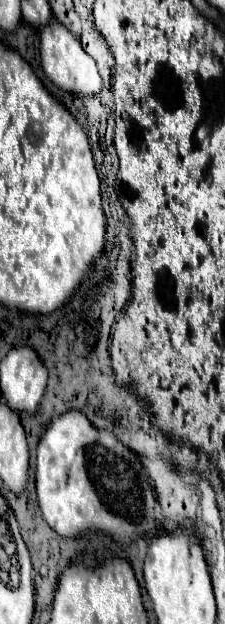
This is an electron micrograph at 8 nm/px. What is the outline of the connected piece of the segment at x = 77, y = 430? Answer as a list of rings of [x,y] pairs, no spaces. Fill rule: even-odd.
[[[69,410],[53,418],[45,426],[37,446],[35,478],[37,478],[37,502],[43,512],[43,518],[51,526],[51,530],[55,530],[65,538],[75,538],[85,530],[103,530],[115,536],[119,542],[127,544],[133,534],[147,536],[153,534],[157,528],[157,518],[155,518],[157,498],[153,492],[153,484],[145,468],[141,466],[139,456],[127,446],[123,446],[113,434],[97,430],[77,410]]]

